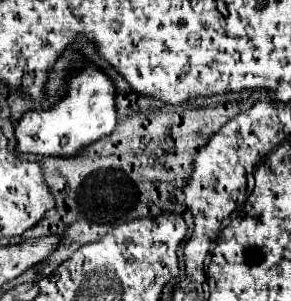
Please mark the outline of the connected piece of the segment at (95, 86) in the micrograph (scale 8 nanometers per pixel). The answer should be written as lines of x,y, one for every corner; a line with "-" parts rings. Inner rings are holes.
86,64
84,70
70,78
70,86
60,104
48,110
30,110
16,126
16,150
40,156
72,158
110,134
116,126
116,90
110,78
98,68

